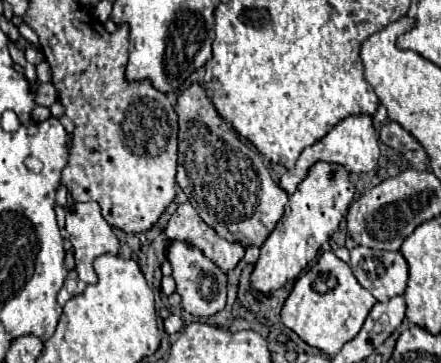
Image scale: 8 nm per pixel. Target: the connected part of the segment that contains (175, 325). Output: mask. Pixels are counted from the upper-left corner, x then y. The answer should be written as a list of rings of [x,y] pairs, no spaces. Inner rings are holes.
[[[169,314],[169,318],[165,318],[165,332],[167,332],[169,336],[177,334],[181,328],[183,328],[183,320],[181,320],[181,316],[177,316],[177,314]]]

